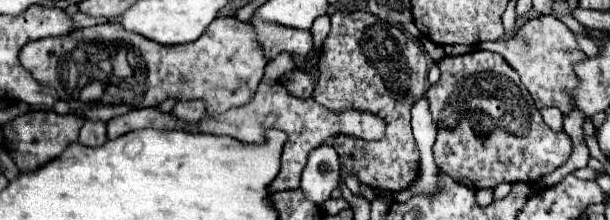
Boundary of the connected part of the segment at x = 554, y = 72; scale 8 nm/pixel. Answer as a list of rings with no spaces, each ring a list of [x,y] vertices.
[[[538,16],[522,26],[518,36],[510,38],[508,42],[480,42],[478,47],[482,50],[498,52],[512,68],[520,74],[522,84],[528,88],[534,104],[538,108],[556,106],[562,114],[572,110],[572,102],[568,90],[576,86],[576,76],[572,64],[586,58],[586,54],[576,46],[574,34],[554,16]]]

